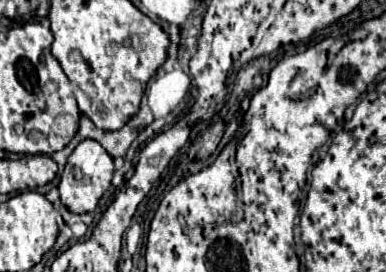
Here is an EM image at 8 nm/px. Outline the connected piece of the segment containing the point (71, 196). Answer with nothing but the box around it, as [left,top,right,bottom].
[57,140,113,214]

